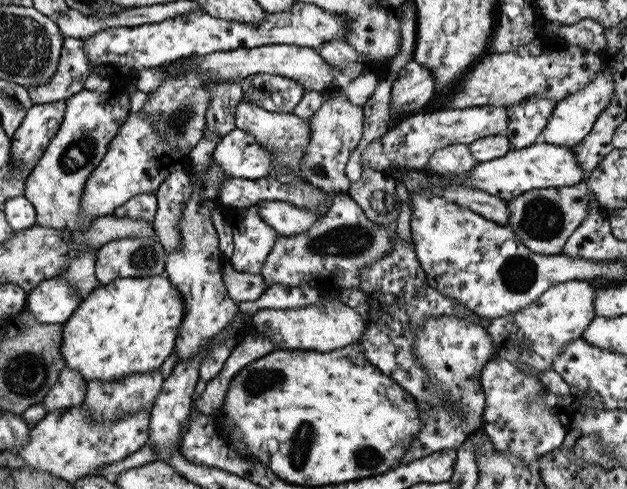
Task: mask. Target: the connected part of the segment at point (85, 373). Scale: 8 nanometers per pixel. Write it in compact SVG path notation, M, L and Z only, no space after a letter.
M167 272L152 278L119 278L105 285L100 284L64 323L60 355L66 361L66 367L80 373L87 382L106 382L120 380L129 374L152 373L173 354L184 313L181 292L170 284Z

